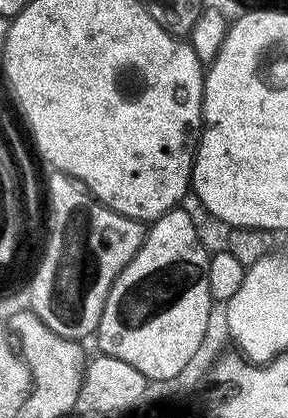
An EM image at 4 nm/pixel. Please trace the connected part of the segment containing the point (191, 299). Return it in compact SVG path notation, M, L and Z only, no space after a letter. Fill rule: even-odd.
M183 210L167 211L146 228L141 249L131 258L129 265L125 265L109 289L99 322L98 350L125 361L125 365L133 365L133 369L137 369L148 380L177 377L182 373L205 336L213 306L209 293L209 251L203 248L190 213Z

